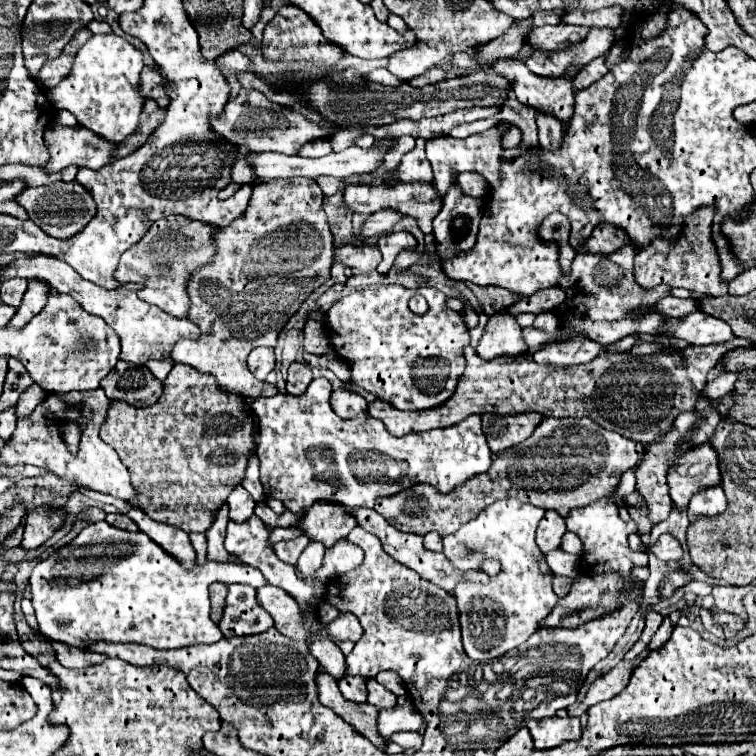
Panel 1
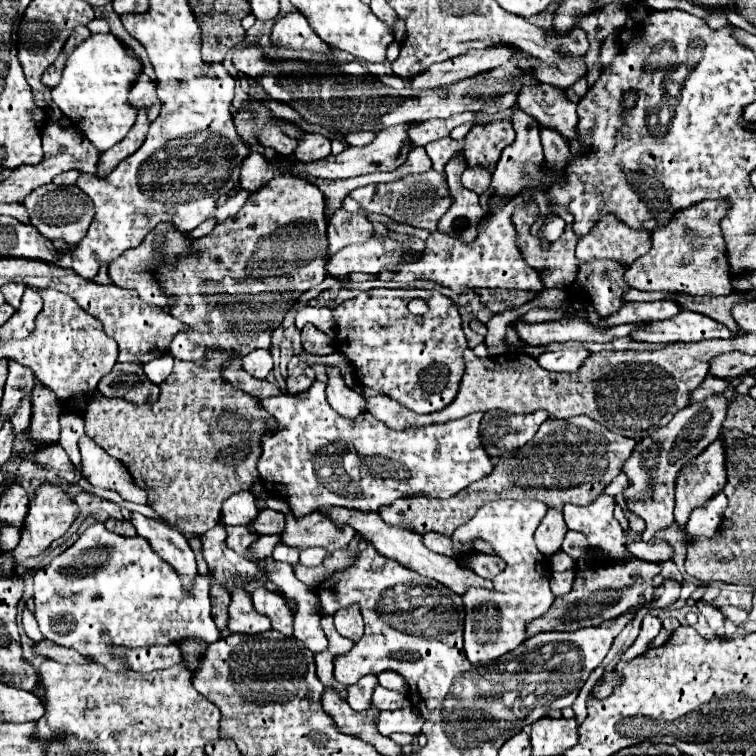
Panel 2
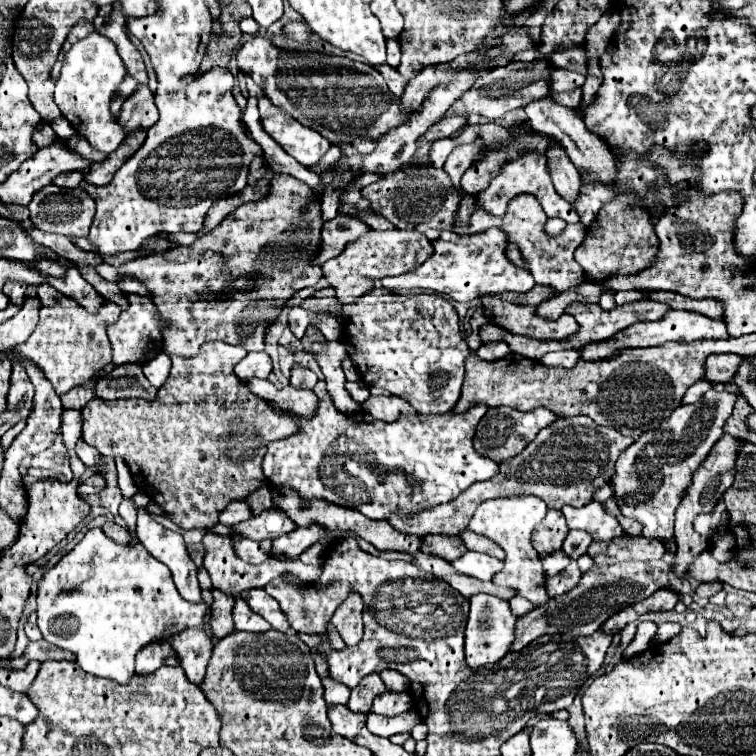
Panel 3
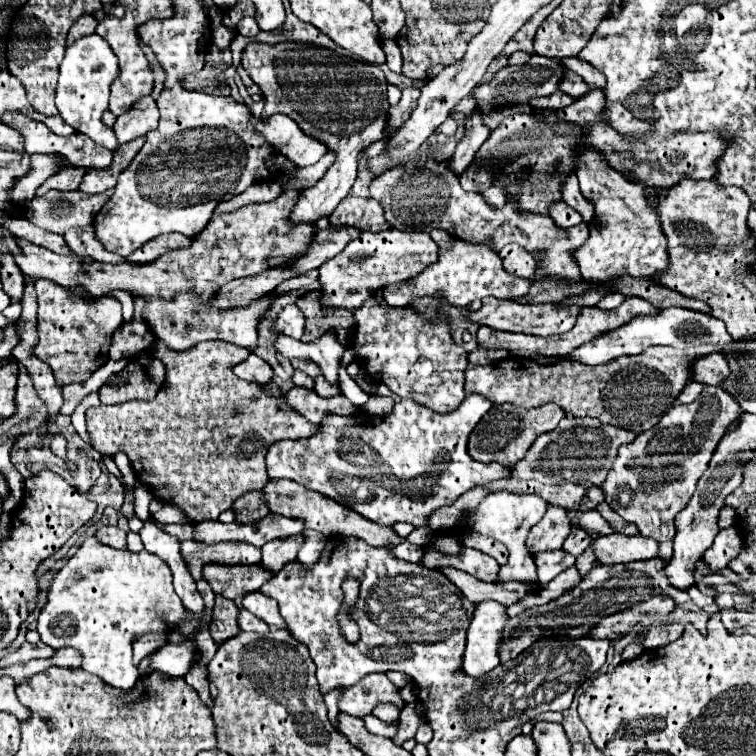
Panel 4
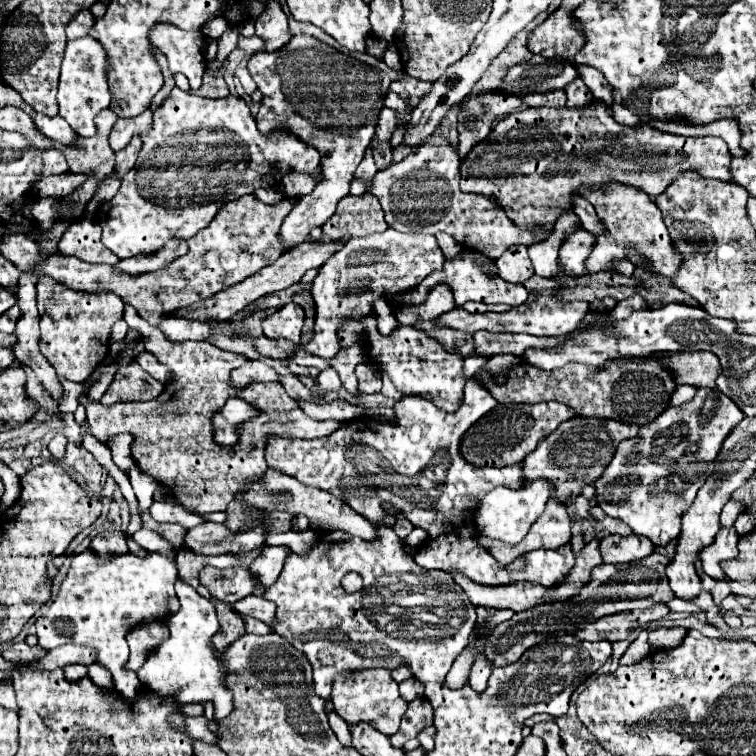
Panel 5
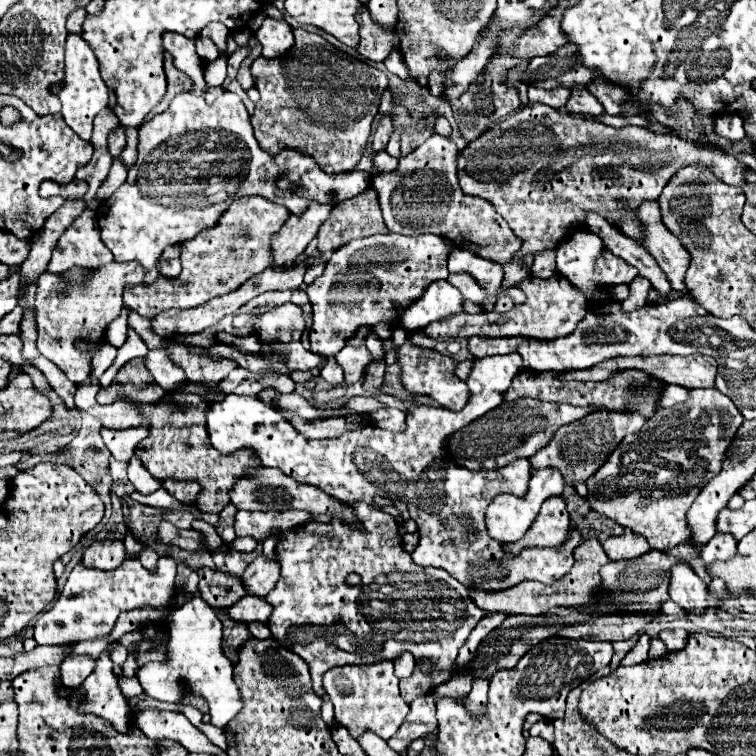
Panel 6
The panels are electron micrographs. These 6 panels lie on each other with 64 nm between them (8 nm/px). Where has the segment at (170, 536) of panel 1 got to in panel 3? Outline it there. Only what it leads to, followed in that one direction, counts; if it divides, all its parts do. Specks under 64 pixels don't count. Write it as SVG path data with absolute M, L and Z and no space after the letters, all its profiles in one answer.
M142 506L138 508L136 532L138 532L140 544L170 568L180 596L188 602L202 600L198 580L196 580L196 566L188 556L182 534L162 528L154 518L148 516L146 508Z

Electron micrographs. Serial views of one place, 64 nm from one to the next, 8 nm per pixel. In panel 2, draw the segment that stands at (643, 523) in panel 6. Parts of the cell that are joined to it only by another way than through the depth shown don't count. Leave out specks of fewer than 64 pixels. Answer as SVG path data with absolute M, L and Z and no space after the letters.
M722 394L708 396L704 402L688 404L686 408L678 410L666 426L658 428L634 446L630 460L626 460L622 468L622 472L628 476L624 500L628 510L646 522L644 540L650 540L656 532L666 530L674 522L674 480L686 462L702 454L720 436L728 404L730 400Z

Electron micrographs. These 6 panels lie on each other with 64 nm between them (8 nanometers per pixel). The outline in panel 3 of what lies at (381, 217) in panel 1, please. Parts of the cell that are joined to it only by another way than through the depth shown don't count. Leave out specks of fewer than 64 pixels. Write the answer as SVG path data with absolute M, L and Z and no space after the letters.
M336 216L334 220L326 222L322 226L322 242L320 242L320 252L314 258L314 264L324 264L326 260L338 256L342 252L342 248L348 242L354 242L358 236L366 234L366 230L370 230L364 222L360 224L356 218L350 216Z

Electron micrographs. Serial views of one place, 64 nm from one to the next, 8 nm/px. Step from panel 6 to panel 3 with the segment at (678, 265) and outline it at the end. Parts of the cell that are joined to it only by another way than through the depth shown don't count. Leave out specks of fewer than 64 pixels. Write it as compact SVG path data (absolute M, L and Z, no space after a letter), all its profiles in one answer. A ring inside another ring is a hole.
M550 96L528 104L528 108L524 108L528 114L528 122L536 132L548 134L552 138L556 138L562 148L566 148L566 154L570 158L570 162L576 166L576 170L582 176L582 184L586 184L586 180L602 180L602 184L614 184L614 176L618 172L618 164L610 152L610 148L606 148L606 144L602 144L602 140L598 136L594 136L592 132L586 132L582 118L578 118L572 108L560 106L556 104ZM618 196L618 200L610 200L610 204L602 206L602 212L594 218L594 224L588 228L586 240L576 248L576 262L584 268L586 278L608 278L616 274L634 274L642 272L642 268L650 268L654 264L654 256L658 254L658 236L654 236L654 224L650 216L642 216L642 212L628 212L626 196Z

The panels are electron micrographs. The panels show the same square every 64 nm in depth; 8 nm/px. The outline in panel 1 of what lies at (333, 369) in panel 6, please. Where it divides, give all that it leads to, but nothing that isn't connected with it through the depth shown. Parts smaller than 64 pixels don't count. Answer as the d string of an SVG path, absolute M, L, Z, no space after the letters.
M314 378L308 390L302 396L276 394L270 398L258 398L252 402L252 410L258 416L258 460L260 460L260 482L264 486L266 496L278 498L284 506L300 514L308 510L314 502L336 502L346 508L374 508L376 498L394 496L404 488L414 486L414 482L432 484L438 492L452 492L456 486L462 486L466 480L486 472L492 464L492 452L486 444L486 438L480 428L480 416L468 416L456 426L406 434L406 436L390 436L384 424L372 416L360 416L354 420L342 420L332 412L330 406L332 384L326 378Z

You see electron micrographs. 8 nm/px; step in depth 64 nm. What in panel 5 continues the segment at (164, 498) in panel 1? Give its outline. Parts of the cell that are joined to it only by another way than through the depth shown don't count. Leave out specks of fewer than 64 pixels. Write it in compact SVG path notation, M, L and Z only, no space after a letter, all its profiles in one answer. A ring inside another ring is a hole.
M130 304L124 308L126 324L142 332L142 342L146 350L158 356L158 360L172 370L172 382L166 390L150 402L118 402L112 406L102 406L88 398L90 390L84 390L78 402L86 408L86 418L92 428L92 434L106 444L108 438L130 432L136 436L132 444L132 456L136 464L154 476L162 486L172 488L174 496L182 502L186 510L196 510L198 514L224 512L232 502L234 494L248 482L260 480L266 472L262 468L262 448L270 434L292 436L292 438L322 438L338 430L344 422L338 420L314 420L306 416L296 400L290 398L282 384L254 384L246 390L230 388L230 374L234 367L239 367L247 358L242 354L224 352L208 342L172 342L150 326L144 318L134 312ZM240 396L246 402L262 410L260 416L242 424L240 442L232 448L216 446L212 440L212 416L220 410L228 398Z

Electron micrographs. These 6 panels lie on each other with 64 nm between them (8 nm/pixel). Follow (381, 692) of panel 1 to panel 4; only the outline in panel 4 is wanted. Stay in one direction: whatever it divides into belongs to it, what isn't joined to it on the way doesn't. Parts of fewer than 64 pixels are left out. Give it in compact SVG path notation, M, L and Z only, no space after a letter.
M378 704L376 710L374 710L374 716L380 718L382 722L392 722L392 720L396 720L400 716L400 710L396 706L392 706L392 704Z

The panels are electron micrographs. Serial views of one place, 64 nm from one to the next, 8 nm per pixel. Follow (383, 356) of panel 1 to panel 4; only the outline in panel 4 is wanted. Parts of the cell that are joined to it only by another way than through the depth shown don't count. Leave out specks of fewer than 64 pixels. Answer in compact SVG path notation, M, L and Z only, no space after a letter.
M368 298L360 310L354 312L356 332L354 348L362 358L364 370L382 382L402 398L414 398L416 402L432 408L434 412L452 412L464 400L464 372L468 352L456 346L450 338L450 328L444 318L422 318L412 308L390 308L378 304L376 298Z

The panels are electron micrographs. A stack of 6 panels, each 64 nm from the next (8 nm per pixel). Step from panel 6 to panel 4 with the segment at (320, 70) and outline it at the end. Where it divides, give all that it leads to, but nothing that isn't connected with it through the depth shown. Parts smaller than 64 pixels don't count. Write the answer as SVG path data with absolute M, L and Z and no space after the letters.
M251 42L241 55L241 65L262 90L262 120L274 114L286 114L302 128L302 132L308 132L308 136L314 136L316 140L326 144L328 152L334 154L334 164L320 178L320 184L310 188L308 194L300 194L290 214L292 224L314 224L320 218L330 216L338 202L348 196L356 180L358 160L362 152L384 134L386 112L380 100L368 98L368 94L360 92L356 86L322 86L322 82L316 82L310 72L300 72L296 68L292 70L292 44L304 42L282 42L274 45Z

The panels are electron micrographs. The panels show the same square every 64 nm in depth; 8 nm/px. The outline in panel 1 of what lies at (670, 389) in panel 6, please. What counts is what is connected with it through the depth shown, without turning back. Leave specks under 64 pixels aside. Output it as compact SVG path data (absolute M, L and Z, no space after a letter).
M722 372L718 376L714 376L712 380L706 382L706 388L704 392L700 394L700 398L706 398L706 400L718 400L718 398L724 398L732 388L734 388L734 382L738 380L738 374L730 374L730 372Z

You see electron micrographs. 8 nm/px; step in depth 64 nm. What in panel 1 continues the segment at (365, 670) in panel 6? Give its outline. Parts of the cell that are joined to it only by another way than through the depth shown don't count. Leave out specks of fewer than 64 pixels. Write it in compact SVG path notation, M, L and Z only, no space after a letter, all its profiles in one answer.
M364 676L344 678L344 680L342 680L342 694L344 694L350 702L364 704L364 702L366 702L366 696L368 696L366 682L368 682L368 678L364 678Z

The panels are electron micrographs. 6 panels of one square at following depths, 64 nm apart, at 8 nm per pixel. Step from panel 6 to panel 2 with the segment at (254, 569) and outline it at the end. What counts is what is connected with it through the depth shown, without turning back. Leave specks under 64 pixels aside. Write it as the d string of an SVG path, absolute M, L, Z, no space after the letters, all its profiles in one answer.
M270 496L266 498L265 505L286 516L286 530L280 536L280 542L290 548L296 548L296 550L320 546L320 548L326 548L328 552L334 552L334 550L344 548L348 542L352 542L352 538L356 534L352 527L342 526L340 528L318 512L312 512L312 514L296 520L289 511L288 503L283 498Z

